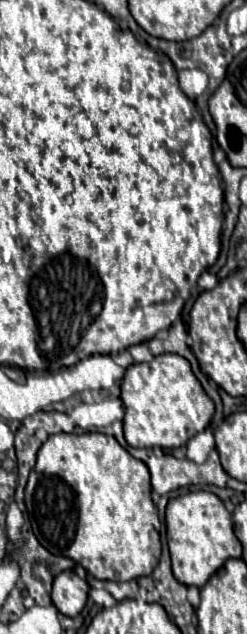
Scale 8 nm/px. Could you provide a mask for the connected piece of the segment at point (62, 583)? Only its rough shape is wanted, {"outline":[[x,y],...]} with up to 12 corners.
{"outline":[[74,571],[54,579],[52,603],[76,617],[88,599],[88,583]]}

